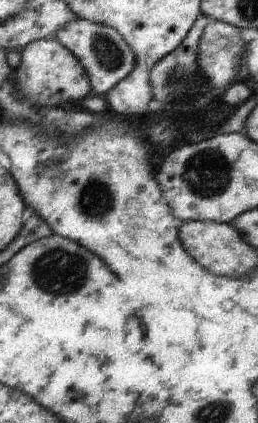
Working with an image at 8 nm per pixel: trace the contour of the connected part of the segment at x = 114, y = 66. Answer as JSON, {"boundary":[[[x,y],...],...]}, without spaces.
{"boundary":[[[77,17],[58,32],[54,32],[52,38],[58,40],[84,67],[94,95],[103,96],[136,68],[136,58],[132,48],[111,26]]]}

